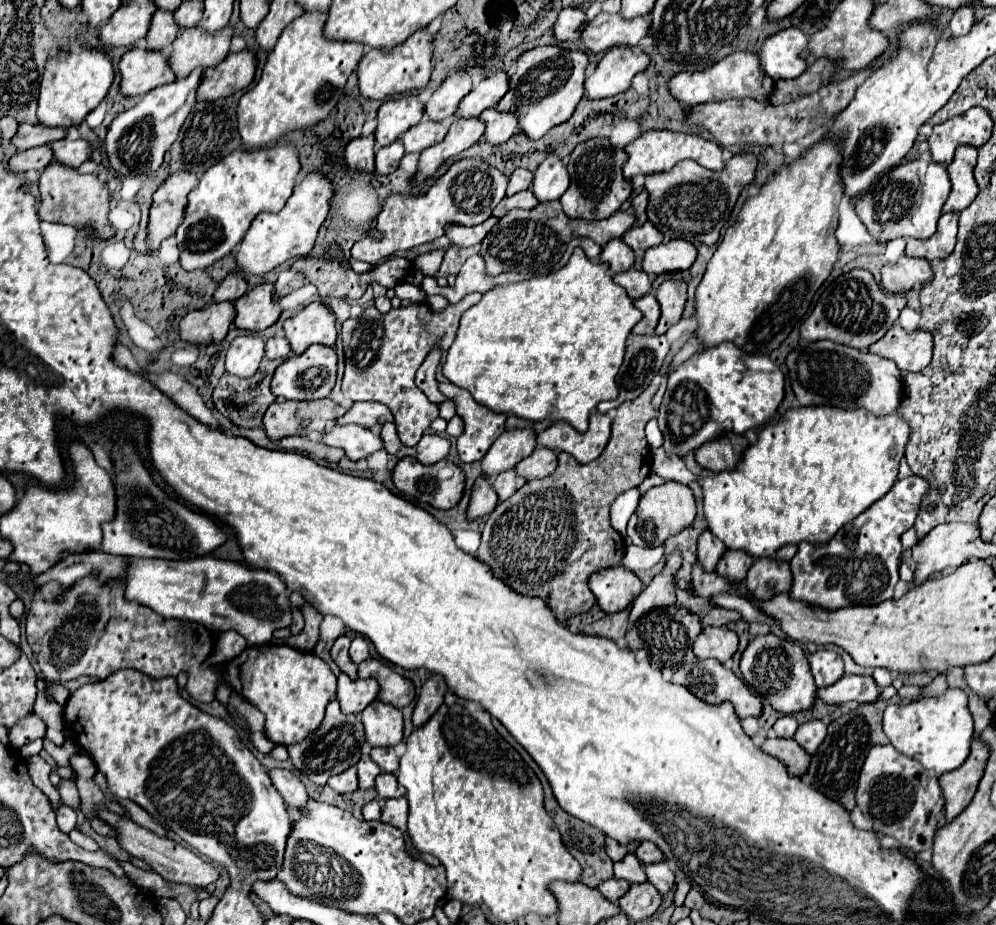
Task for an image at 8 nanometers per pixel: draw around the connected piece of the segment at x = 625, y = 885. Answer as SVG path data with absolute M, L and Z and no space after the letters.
M617 878L605 880L605 882L599 886L599 892L601 892L607 900L613 900L613 902L617 902L621 896L625 896L627 890L629 890L629 882L627 882L627 880L617 880Z

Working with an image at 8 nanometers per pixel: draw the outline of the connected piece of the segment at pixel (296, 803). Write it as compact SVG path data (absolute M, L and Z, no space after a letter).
M273 768L273 770L269 770L269 778L289 806L293 806L293 808L305 806L307 792L295 774L291 774L289 770L283 770L283 768Z

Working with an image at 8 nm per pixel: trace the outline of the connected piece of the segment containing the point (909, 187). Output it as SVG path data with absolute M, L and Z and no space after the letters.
M913 160L907 162L907 166L899 166L897 170L881 176L881 180L869 190L869 194L857 200L855 210L877 242L887 242L899 236L925 240L931 238L931 234L937 230L937 220L949 192L951 180L943 164Z

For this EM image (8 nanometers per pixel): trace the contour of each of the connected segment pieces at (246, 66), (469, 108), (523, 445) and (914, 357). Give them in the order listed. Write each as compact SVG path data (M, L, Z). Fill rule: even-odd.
M253 52L229 54L219 66L203 72L201 84L197 88L197 102L217 100L235 94L237 90L247 88L253 82L257 60Z
M497 72L485 80L481 80L461 102L455 112L455 118L475 118L487 108L495 108L497 102L507 92L507 74Z
M505 430L481 460L481 474L493 478L511 470L519 460L529 456L535 448L535 434L531 430Z
M891 326L889 332L869 348L869 352L889 358L903 372L923 370L931 362L933 336L925 330L905 332L901 326Z

